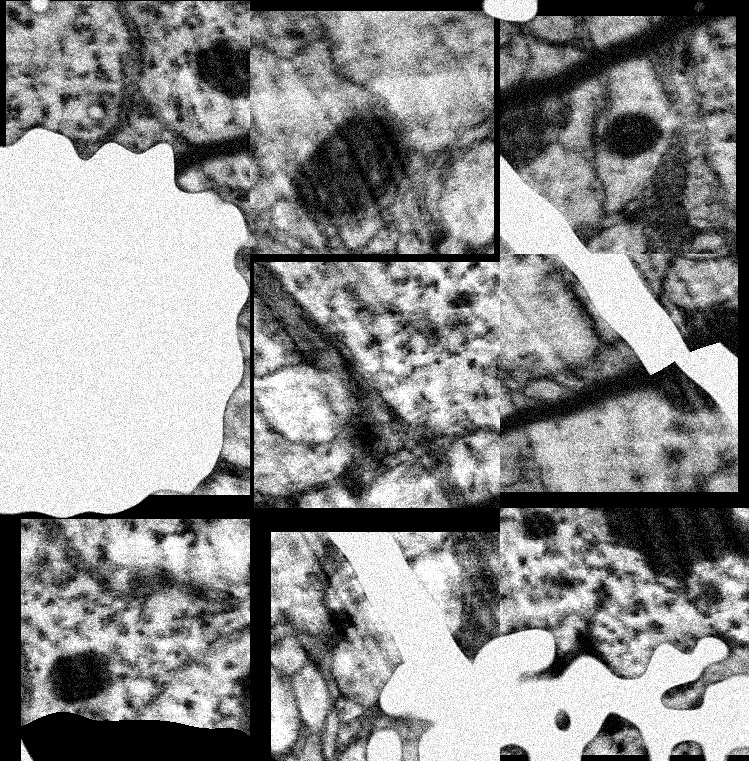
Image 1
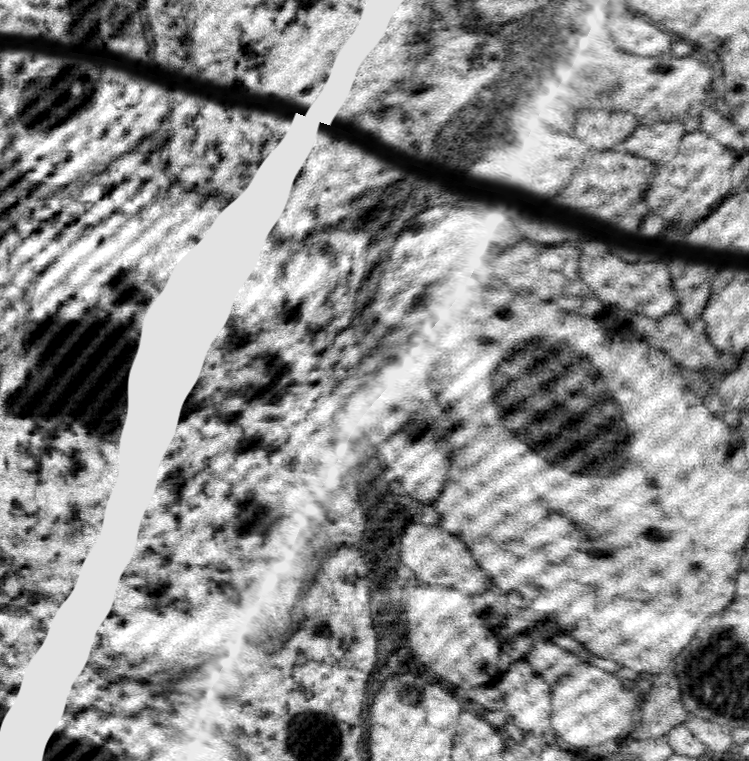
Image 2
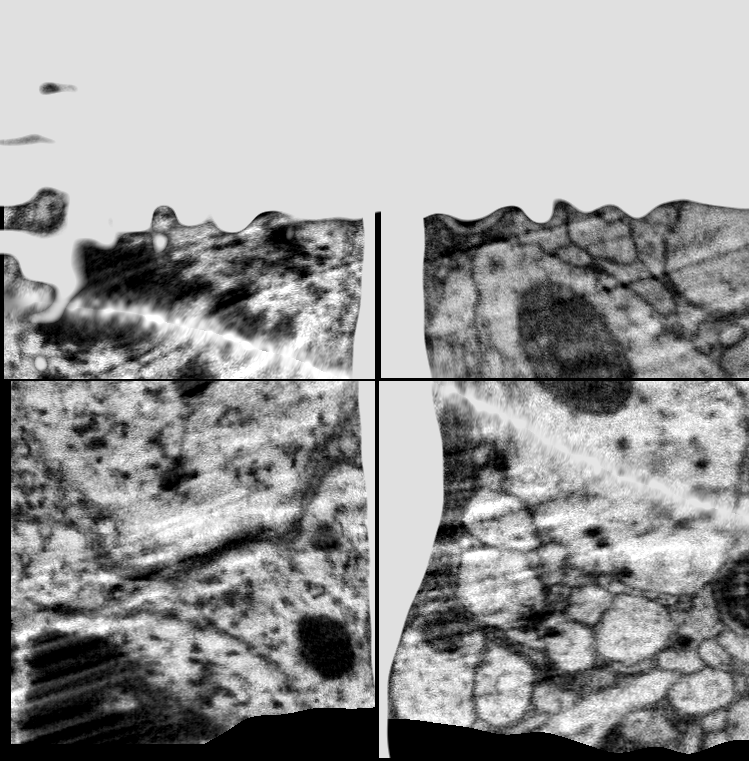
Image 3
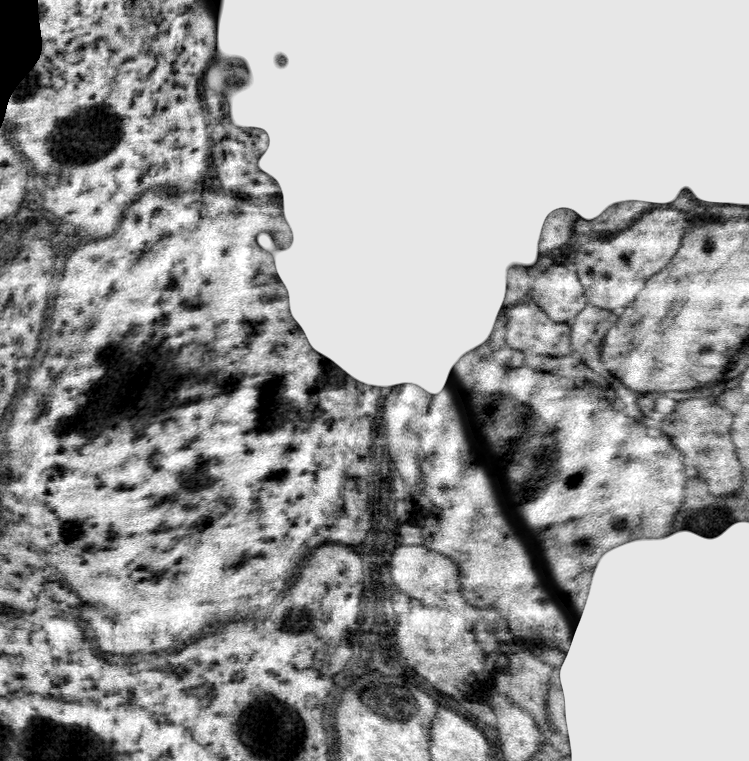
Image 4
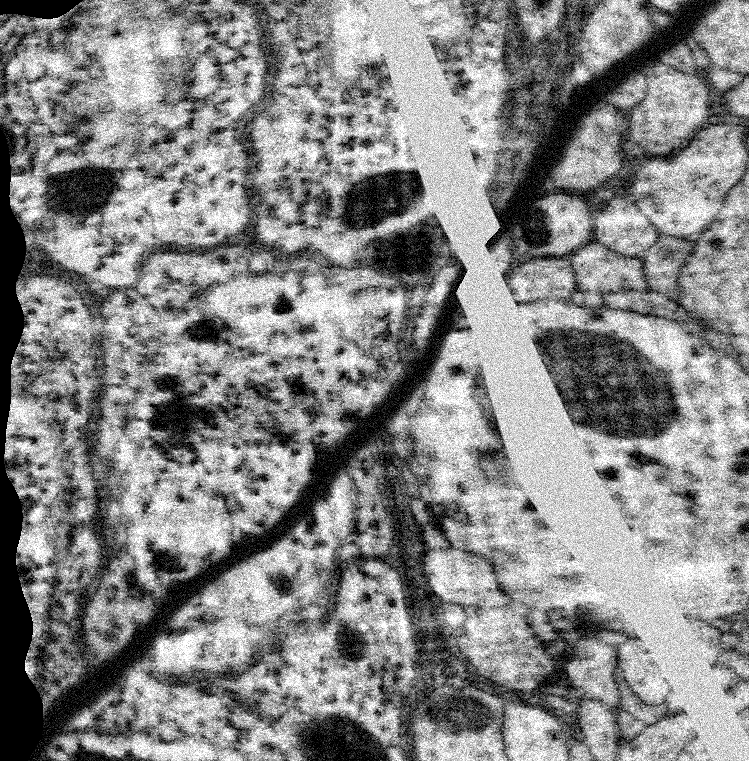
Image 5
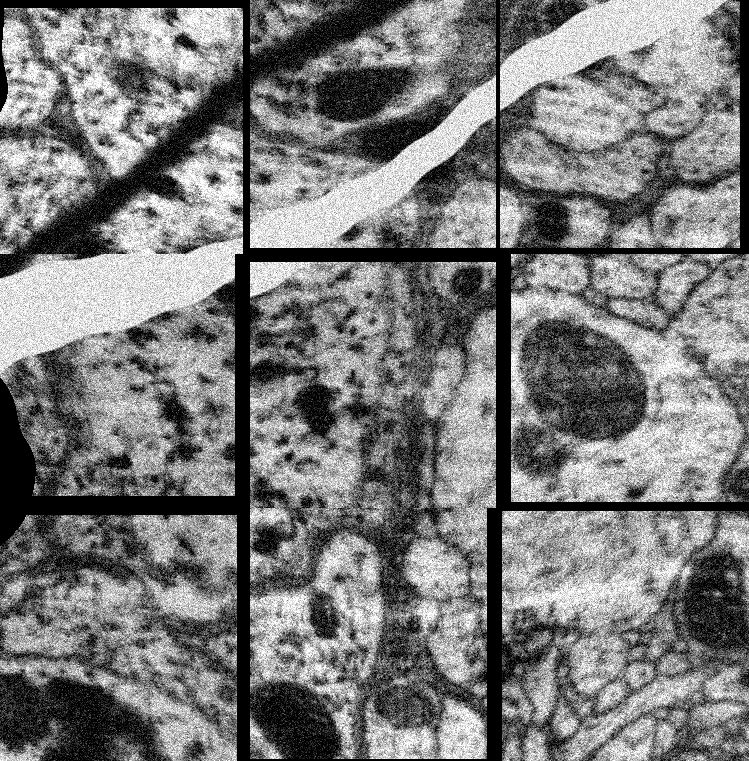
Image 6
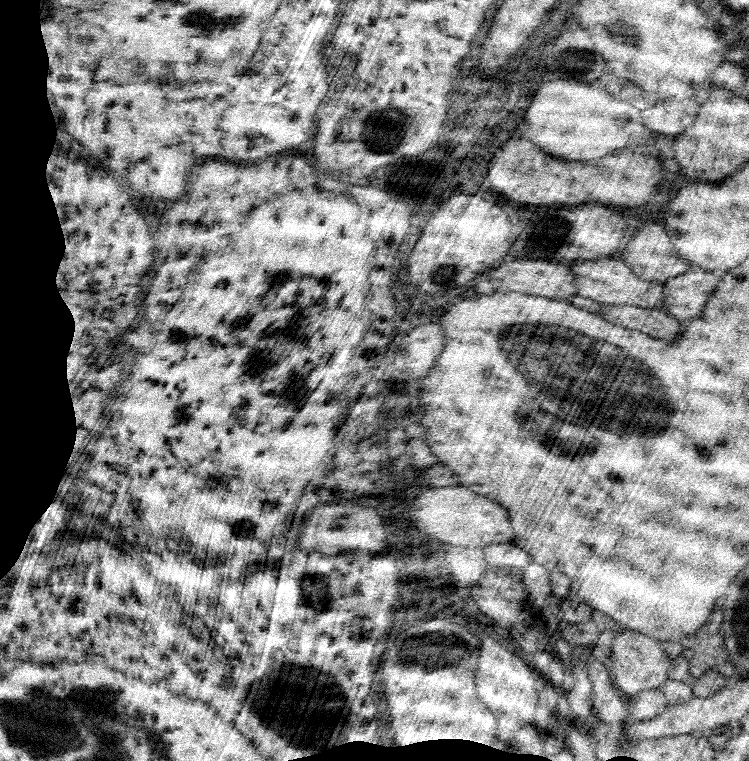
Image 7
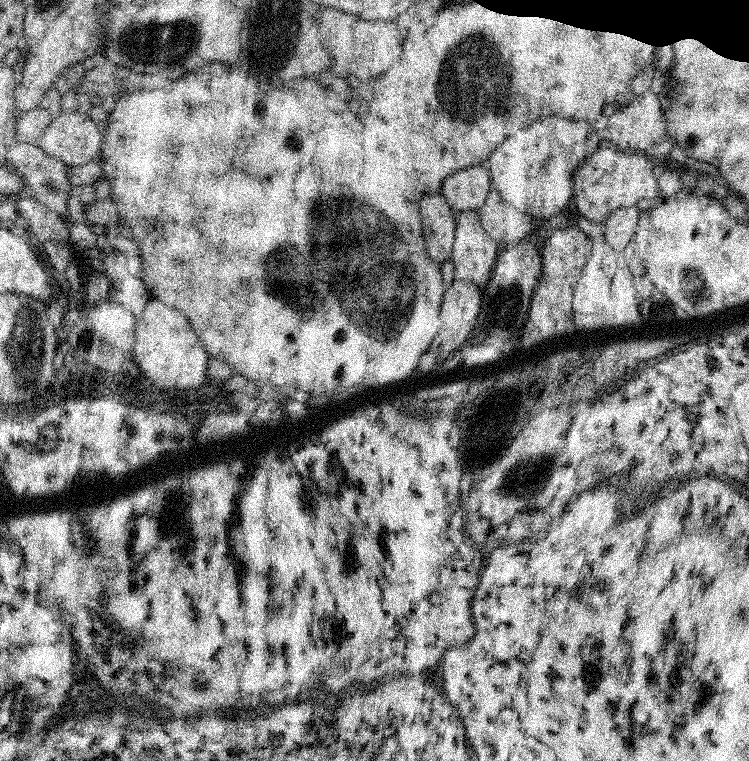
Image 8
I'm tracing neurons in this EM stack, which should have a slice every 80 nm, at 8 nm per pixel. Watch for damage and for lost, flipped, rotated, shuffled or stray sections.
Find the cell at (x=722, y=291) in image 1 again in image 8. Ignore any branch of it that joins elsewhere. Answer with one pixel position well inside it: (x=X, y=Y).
(x=473, y=256)

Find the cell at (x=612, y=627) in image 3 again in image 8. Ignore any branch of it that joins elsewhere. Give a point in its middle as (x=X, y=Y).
(x=73, y=137)

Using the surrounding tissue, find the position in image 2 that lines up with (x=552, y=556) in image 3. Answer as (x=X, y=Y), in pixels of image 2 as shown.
(x=498, y=605)

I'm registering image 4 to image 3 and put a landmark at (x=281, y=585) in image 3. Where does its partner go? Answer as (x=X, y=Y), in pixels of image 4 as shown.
(x=240, y=674)

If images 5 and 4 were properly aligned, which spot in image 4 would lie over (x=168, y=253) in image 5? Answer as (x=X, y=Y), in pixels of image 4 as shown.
(x=148, y=204)

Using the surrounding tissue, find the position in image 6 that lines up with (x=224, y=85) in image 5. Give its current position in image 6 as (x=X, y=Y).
(x=259, y=27)

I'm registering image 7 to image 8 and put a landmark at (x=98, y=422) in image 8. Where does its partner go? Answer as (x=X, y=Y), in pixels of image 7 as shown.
(x=371, y=581)

